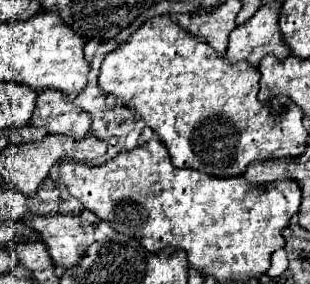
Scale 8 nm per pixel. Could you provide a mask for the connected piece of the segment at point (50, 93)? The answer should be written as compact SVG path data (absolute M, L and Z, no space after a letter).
M41 90L29 124L45 128L49 134L65 134L73 138L89 134L89 114L75 106L71 98L61 98L57 90Z

